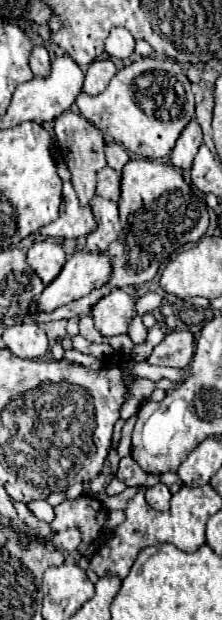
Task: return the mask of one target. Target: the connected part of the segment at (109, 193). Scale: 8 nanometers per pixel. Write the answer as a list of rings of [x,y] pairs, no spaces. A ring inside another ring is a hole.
[[[109,166],[103,168],[97,174],[97,194],[107,200],[119,202],[119,182],[121,182],[121,172],[117,172]]]

